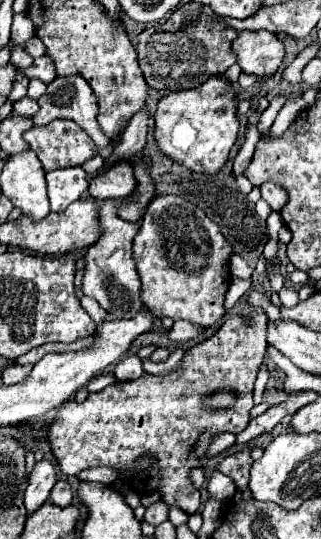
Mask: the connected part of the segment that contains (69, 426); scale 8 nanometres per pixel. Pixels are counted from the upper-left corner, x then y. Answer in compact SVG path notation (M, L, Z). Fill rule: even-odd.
M256 309L252 323L246 323L238 315L232 315L222 323L222 327L210 339L196 343L188 351L182 367L176 369L176 373L164 375L164 377L146 373L136 381L114 381L106 389L102 389L98 393L90 393L84 403L68 401L66 405L62 405L54 417L50 433L48 433L50 447L60 463L60 469L66 475L78 475L84 469L100 467L100 465L124 471L124 469L130 469L134 459L138 459L140 455L164 451L164 455L156 455L156 461L146 471L142 471L140 475L126 477L130 487L134 491L138 491L140 495L146 495L146 493L150 493L150 489L154 489L162 495L162 499L170 507L178 507L188 515L196 513L200 507L200 493L192 485L188 473L192 467L204 467L208 463L206 449L216 433L222 433L222 431L240 433L248 427L250 409L254 407L254 403L252 403L254 381L256 381L258 369L260 369L264 353L266 353L266 345L268 345L266 325L268 325L268 317L262 309ZM226 387L230 387L230 391L234 391L234 407L230 407L230 411L206 411L206 407L202 407L202 403L206 403L206 395L210 395L210 391L220 391Z

